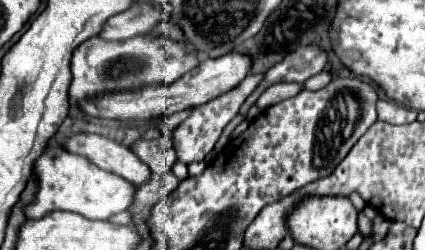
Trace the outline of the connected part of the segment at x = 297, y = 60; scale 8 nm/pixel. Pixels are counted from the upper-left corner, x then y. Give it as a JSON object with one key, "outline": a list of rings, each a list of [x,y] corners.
{"outline":[[[307,46],[307,48],[297,48],[295,52],[291,52],[291,56],[287,56],[283,62],[275,64],[275,68],[271,68],[263,82],[258,85],[254,92],[247,98],[243,106],[239,110],[240,114],[246,115],[248,110],[255,104],[259,96],[271,84],[277,82],[305,82],[307,78],[319,74],[327,64],[327,56],[323,50],[319,50],[317,46]]]}

